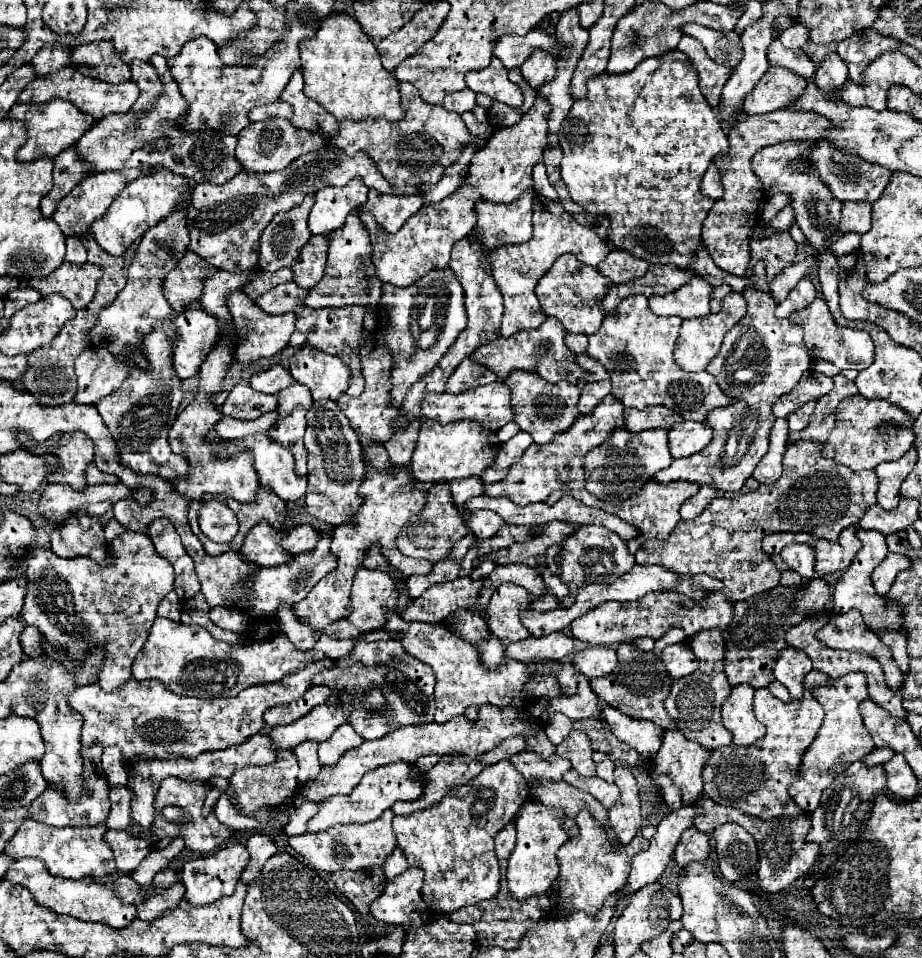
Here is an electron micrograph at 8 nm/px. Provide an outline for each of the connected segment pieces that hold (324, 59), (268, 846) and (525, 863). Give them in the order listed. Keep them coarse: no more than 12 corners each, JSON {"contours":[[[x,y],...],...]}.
{"contours":[[[346,13],[300,43],[304,93],[338,121],[398,121],[398,81]],[[266,833],[248,837],[250,863],[242,881],[256,879],[262,865],[278,851],[274,839]],[[534,797],[516,815],[508,859],[516,899],[542,895],[568,841],[560,811]]]}

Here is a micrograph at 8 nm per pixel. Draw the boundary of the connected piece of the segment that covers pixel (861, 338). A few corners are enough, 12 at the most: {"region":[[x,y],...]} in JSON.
{"region":[[820,297],[790,315],[810,359],[862,371],[872,365],[866,331],[838,327]]}

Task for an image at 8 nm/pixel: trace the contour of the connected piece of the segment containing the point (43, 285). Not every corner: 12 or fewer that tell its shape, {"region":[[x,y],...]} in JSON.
{"region":[[62,263],[28,287],[60,293],[76,309],[92,301],[102,273],[92,263]]}

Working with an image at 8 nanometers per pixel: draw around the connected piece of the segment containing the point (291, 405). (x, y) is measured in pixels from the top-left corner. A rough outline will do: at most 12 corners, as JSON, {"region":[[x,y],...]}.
{"region":[[292,383],[278,393],[278,419],[268,435],[294,455],[306,477],[304,431],[310,389]]}

